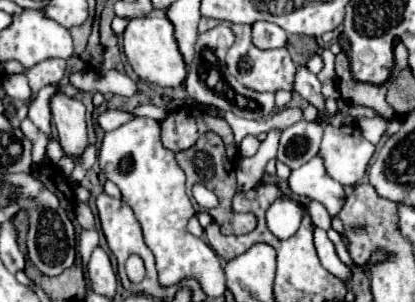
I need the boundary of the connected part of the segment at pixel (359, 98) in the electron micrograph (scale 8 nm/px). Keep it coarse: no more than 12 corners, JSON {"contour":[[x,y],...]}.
{"contour":[[335,58],[343,100],[373,108],[383,118],[395,110],[385,102],[387,84],[361,84],[351,76],[349,58]]}

